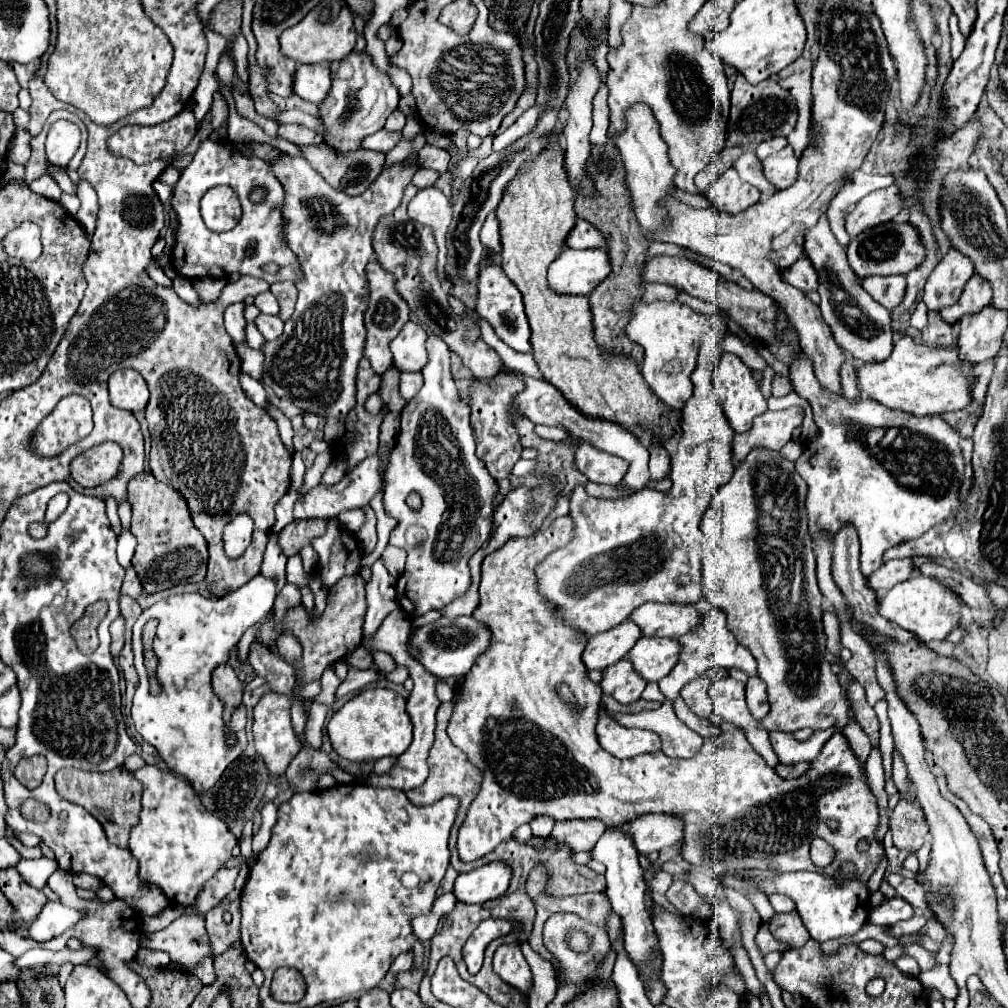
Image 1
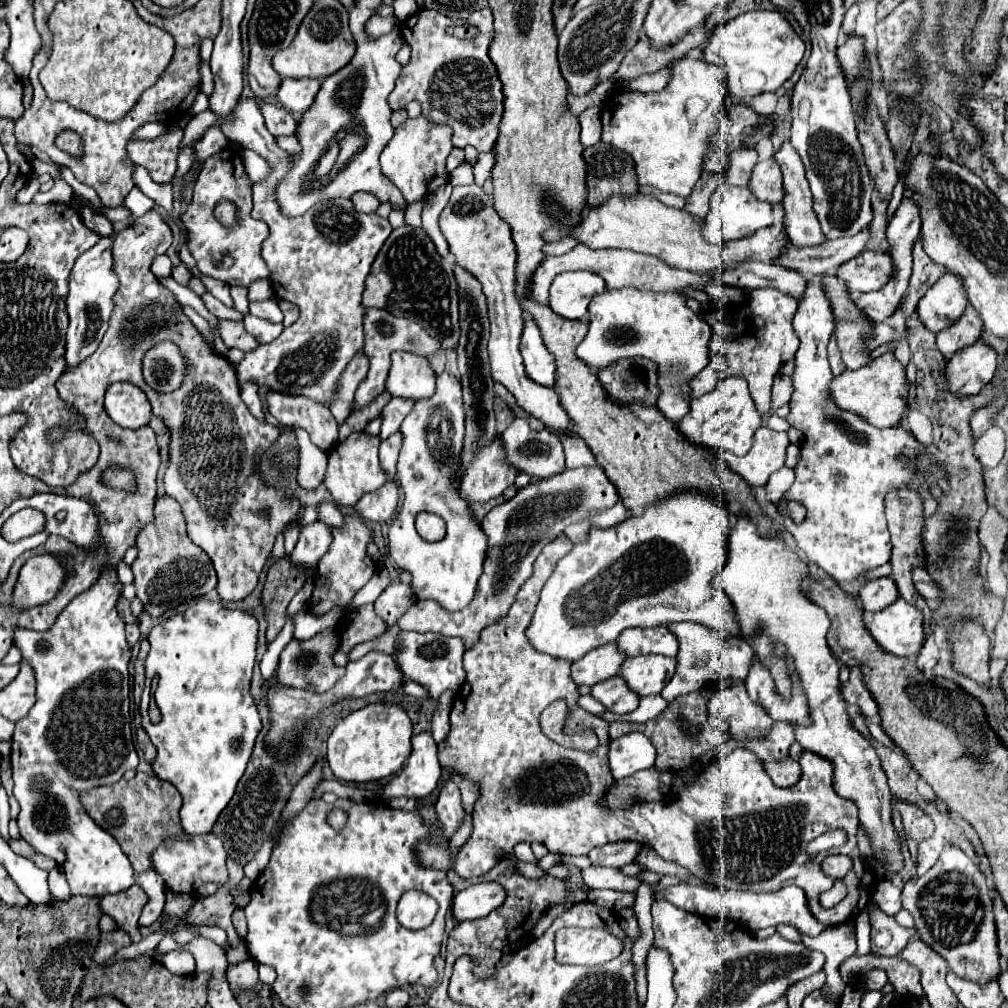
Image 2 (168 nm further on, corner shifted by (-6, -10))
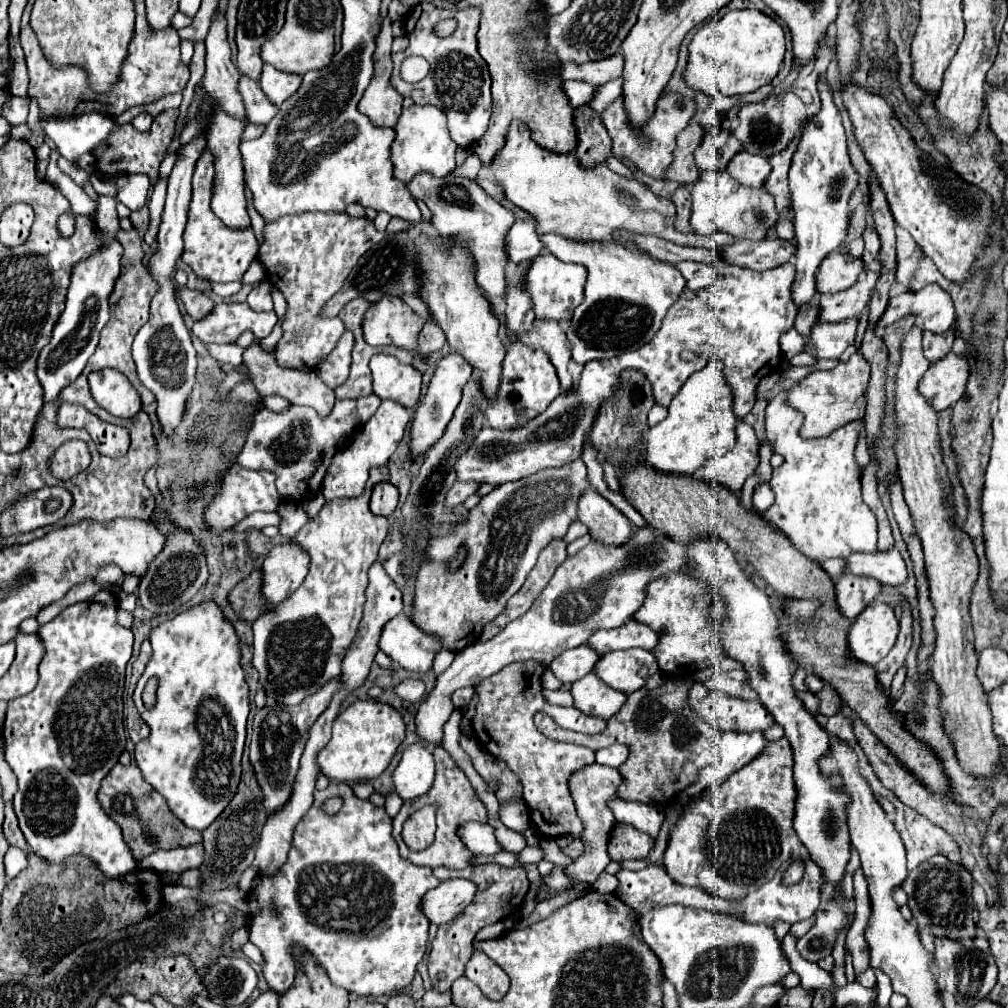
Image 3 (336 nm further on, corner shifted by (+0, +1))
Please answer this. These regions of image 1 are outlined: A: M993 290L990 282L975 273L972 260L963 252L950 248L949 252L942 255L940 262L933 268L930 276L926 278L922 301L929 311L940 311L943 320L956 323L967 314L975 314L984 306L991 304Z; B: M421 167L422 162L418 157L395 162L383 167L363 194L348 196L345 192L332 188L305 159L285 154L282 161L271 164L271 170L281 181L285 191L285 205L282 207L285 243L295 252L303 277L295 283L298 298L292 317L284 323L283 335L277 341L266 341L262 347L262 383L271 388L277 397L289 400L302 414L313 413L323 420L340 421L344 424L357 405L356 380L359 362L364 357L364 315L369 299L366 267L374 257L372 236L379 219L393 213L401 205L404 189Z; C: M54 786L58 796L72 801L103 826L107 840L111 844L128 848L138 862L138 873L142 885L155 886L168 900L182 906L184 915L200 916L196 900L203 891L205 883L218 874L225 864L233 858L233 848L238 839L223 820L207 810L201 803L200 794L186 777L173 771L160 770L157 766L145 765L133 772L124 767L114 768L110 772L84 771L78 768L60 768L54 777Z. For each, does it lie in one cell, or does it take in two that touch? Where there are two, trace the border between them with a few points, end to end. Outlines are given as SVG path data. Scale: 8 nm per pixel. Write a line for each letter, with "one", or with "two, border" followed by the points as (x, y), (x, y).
A: two, border (974, 272), (966, 281), (956, 302), (940, 311)
B: one
C: two, border (132, 772), (131, 775), (141, 785), (141, 795), (137, 821), (129, 830), (128, 847)

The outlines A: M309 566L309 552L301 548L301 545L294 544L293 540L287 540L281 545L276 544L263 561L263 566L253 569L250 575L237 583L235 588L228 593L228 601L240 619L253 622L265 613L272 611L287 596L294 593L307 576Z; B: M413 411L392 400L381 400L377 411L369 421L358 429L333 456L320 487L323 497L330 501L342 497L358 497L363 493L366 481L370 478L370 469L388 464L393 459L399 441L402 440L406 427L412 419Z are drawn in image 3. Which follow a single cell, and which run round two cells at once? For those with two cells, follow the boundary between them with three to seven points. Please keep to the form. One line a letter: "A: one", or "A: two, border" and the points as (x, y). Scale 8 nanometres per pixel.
A: two, border (260, 568), (262, 579), (260, 590), (271, 610)
B: one

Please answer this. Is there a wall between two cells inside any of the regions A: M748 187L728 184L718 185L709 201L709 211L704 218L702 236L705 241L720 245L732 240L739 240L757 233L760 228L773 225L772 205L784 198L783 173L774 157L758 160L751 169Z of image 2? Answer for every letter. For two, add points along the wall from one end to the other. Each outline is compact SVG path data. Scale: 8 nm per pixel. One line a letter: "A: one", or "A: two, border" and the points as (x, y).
A: two, border (749, 186), (750, 191), (758, 199), (772, 204)

